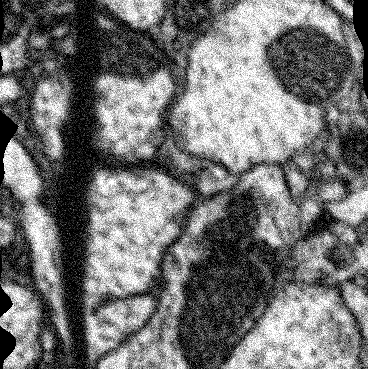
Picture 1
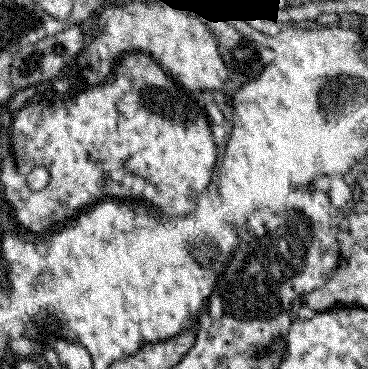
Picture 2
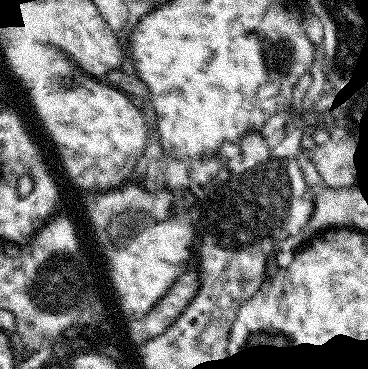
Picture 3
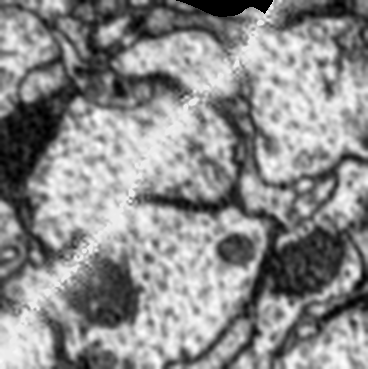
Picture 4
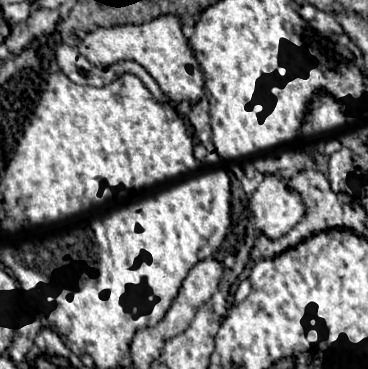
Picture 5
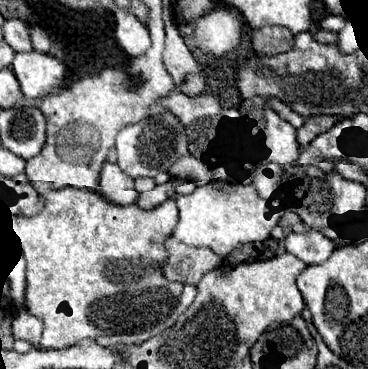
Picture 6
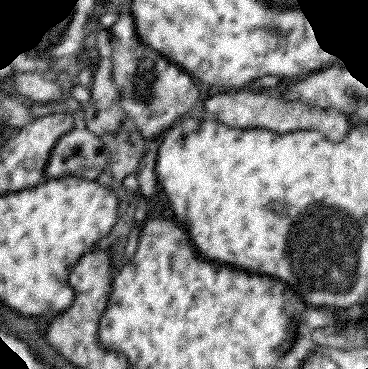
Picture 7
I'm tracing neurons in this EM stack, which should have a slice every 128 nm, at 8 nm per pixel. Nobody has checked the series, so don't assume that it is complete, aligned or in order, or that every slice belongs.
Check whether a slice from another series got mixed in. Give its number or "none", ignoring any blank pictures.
6

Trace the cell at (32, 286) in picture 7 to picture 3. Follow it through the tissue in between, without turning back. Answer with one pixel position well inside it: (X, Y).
(214, 50)

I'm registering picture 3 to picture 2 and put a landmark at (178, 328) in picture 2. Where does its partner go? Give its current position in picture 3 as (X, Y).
(160, 283)

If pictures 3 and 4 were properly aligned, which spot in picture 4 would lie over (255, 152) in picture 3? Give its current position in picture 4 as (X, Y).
(350, 198)

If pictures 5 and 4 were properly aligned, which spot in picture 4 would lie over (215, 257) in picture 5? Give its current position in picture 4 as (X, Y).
(258, 306)

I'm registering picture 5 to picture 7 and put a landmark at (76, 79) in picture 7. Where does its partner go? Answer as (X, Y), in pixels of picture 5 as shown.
(343, 152)

